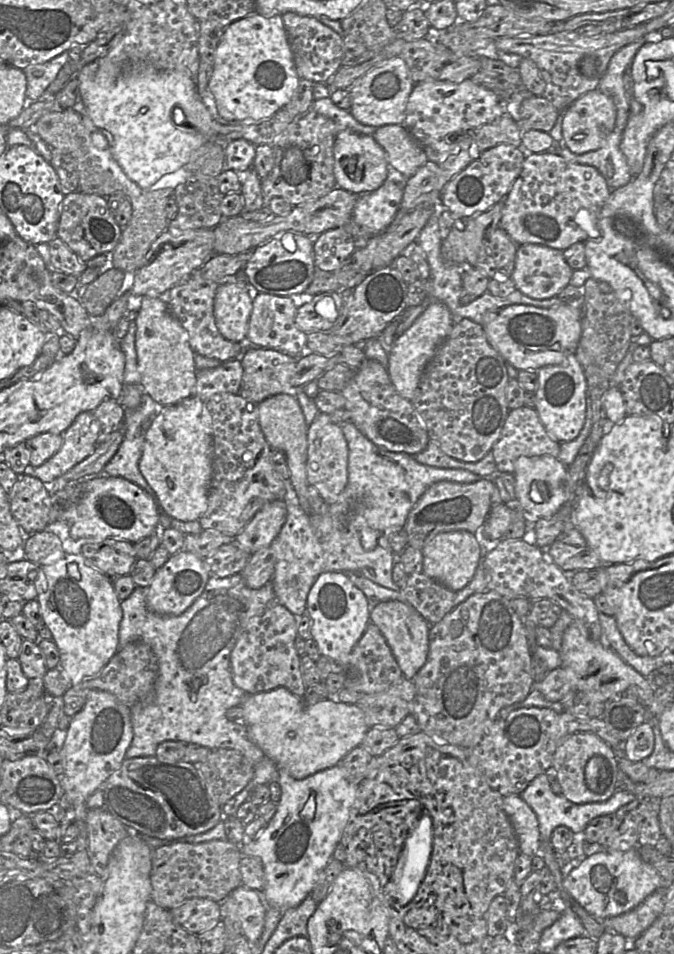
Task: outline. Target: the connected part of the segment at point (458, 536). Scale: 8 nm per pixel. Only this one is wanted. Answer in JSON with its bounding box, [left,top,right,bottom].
[422,530,481,592]

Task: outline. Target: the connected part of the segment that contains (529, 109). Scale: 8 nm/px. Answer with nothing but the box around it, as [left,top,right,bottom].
[517,95,559,132]

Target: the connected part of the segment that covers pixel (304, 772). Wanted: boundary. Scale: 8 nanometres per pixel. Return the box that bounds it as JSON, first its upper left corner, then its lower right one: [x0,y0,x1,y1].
[240,687,370,780]

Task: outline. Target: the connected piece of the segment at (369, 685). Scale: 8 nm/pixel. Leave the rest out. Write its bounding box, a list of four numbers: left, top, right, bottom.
[338,622,403,694]

